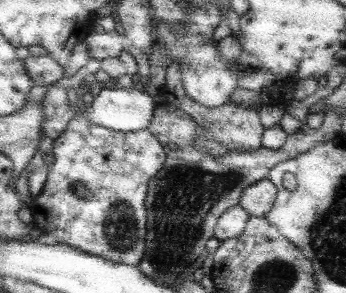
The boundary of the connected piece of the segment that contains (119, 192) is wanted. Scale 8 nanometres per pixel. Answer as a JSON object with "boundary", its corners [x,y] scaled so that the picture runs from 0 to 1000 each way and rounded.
{"boundary":[[[225,389],[156,485],[159,549],[147,567],[130,645],[90,683],[95,775],[121,799],[150,799],[168,829],[295,870],[324,894],[402,908],[425,860],[425,662],[431,621],[474,573],[483,505],[436,451],[416,440],[387,454],[318,444],[280,427],[243,389]]]}

